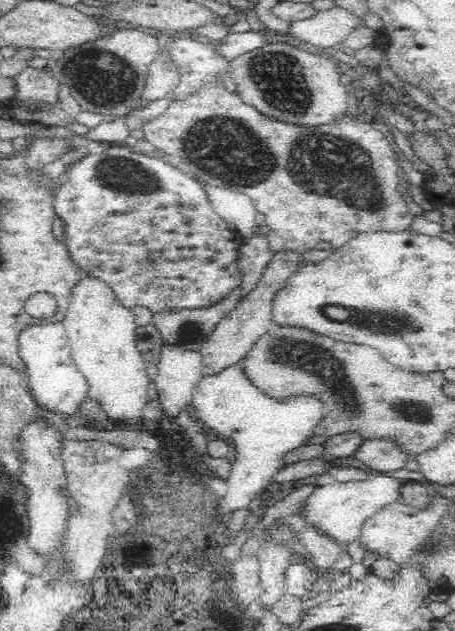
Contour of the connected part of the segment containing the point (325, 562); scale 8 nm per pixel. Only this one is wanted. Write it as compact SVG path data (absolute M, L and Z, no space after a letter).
M304 528L300 540L305 549L310 550L312 562L321 567L322 574L339 558L341 544L327 532Z

